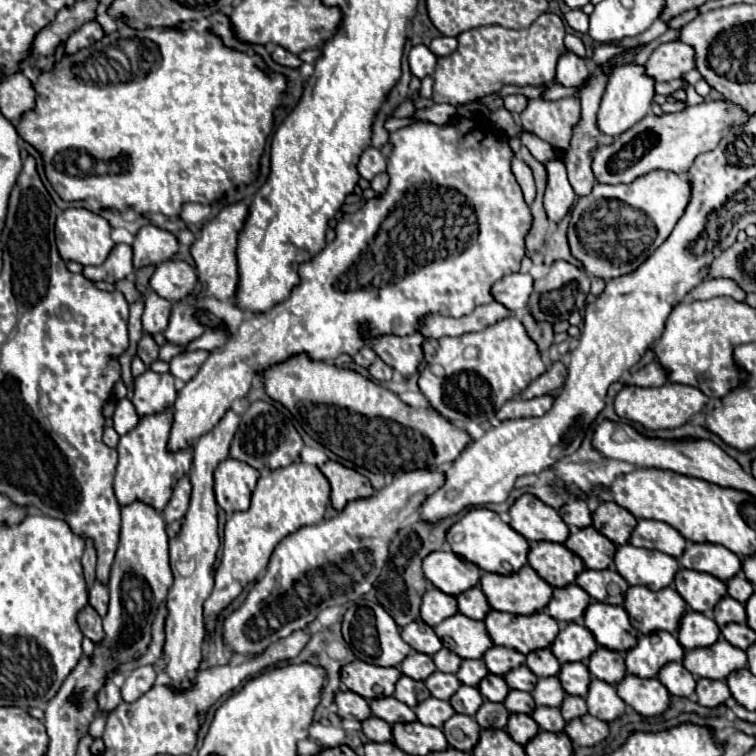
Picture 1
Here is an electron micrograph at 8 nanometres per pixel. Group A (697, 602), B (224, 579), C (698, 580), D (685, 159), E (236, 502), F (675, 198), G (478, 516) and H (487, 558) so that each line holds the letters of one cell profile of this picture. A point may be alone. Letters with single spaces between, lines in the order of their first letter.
A C
B
D
E
F
G H

